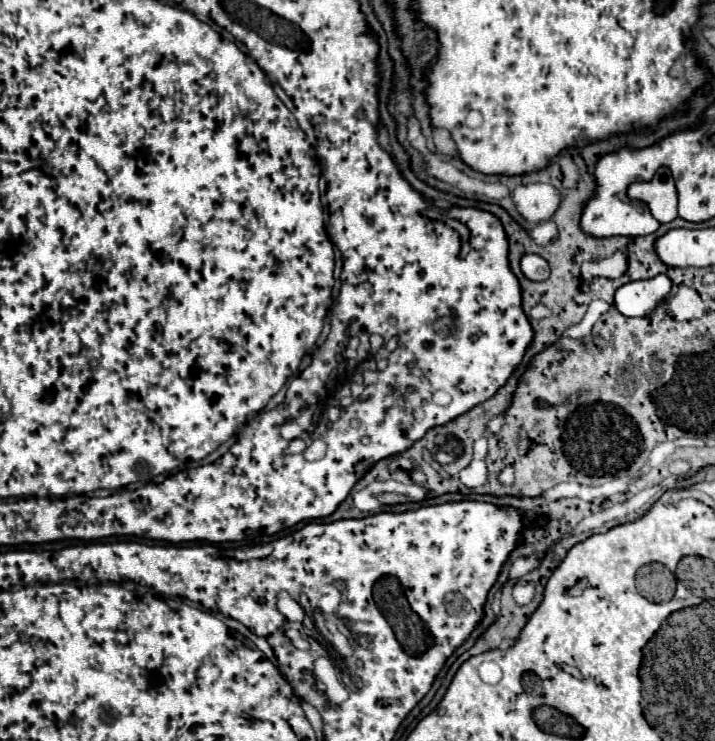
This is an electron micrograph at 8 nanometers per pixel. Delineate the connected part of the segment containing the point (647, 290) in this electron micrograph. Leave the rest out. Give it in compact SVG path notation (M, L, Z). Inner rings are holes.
M657 275L649 281L633 281L617 289L615 307L627 317L643 317L653 311L653 307L663 301L669 293L671 279L667 275Z

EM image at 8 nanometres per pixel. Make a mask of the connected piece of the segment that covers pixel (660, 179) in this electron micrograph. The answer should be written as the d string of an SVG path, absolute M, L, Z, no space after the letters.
M659 169L651 181L633 183L629 187L629 197L643 201L651 215L659 223L671 223L677 217L677 189L669 169Z

